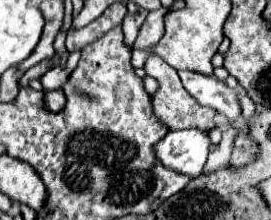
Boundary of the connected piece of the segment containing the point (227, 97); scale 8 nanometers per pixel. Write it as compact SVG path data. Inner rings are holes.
M178 71L184 89L202 105L214 107L216 111L224 113L228 121L234 125L248 125L242 119L242 107L238 93L234 89L228 89L224 81L218 81L216 77L206 77L192 71Z

